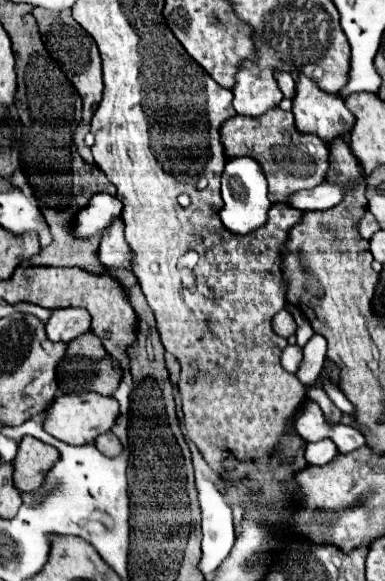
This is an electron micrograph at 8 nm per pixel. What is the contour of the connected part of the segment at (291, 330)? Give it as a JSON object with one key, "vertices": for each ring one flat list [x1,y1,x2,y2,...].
{"vertices":[[283,309,272,319,272,328,279,336,288,338,295,333,296,323,292,315]]}

